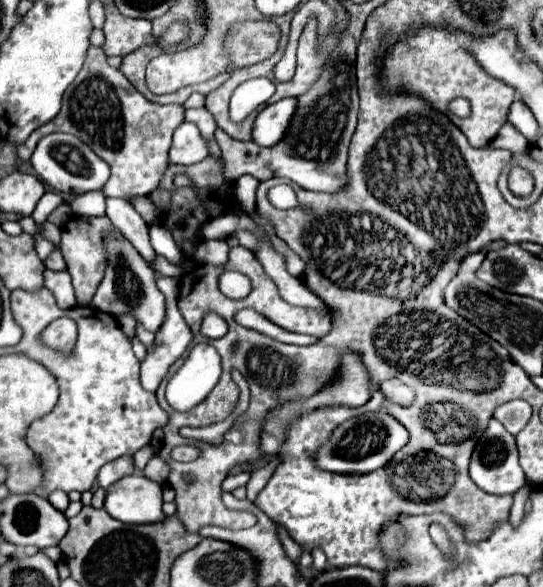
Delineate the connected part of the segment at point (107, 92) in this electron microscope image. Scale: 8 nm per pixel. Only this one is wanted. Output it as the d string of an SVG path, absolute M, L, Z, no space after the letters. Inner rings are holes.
M92 46L80 74L64 92L60 114L34 130L30 138L18 146L17 155L21 160L29 161L42 136L52 132L74 134L110 166L112 176L102 188L106 196L146 196L158 188L166 168L170 166L168 150L172 144L172 132L182 122L184 106L150 104L120 70L108 64L104 50Z

